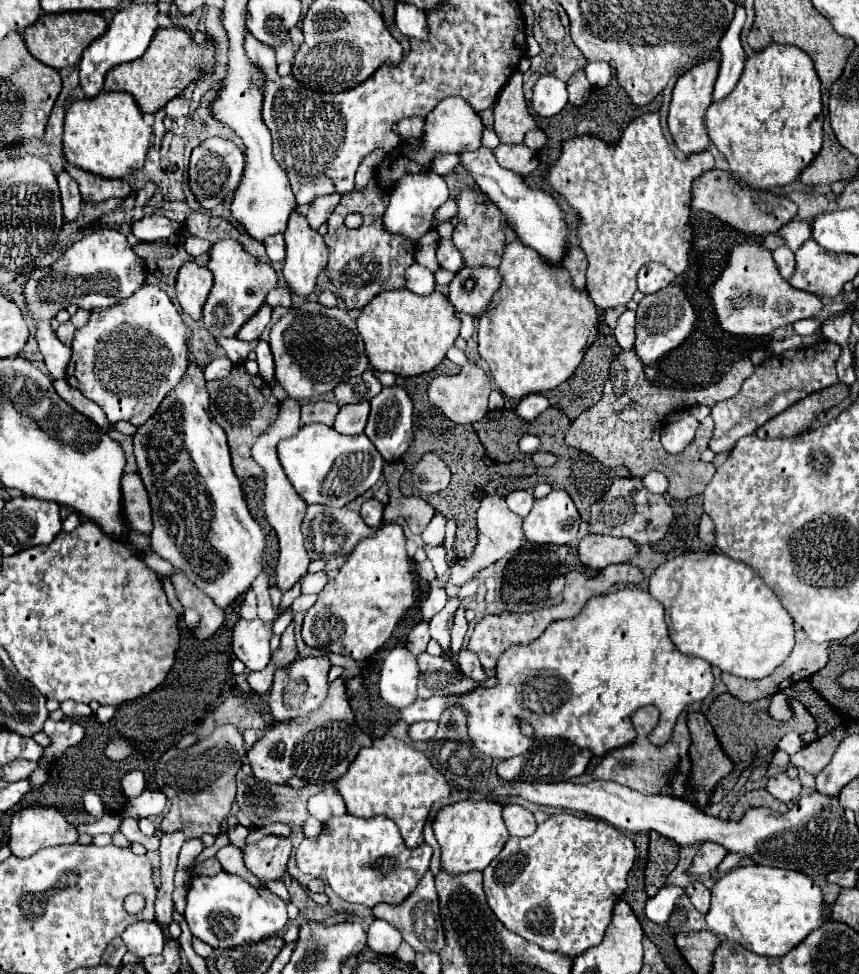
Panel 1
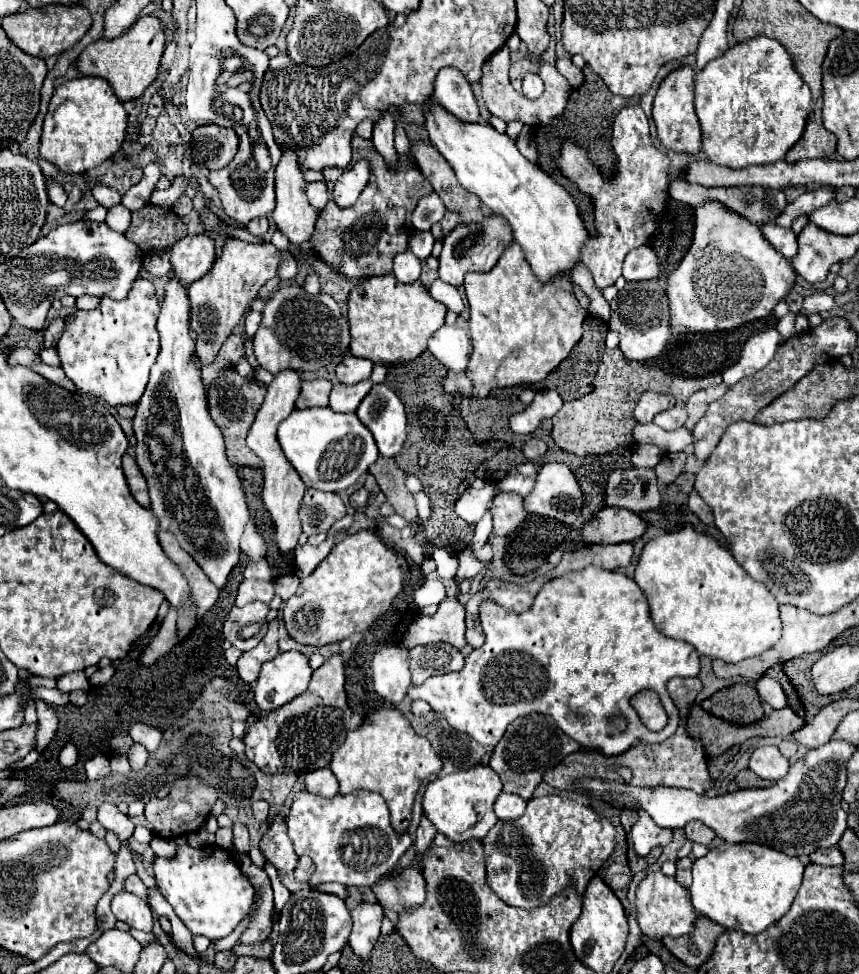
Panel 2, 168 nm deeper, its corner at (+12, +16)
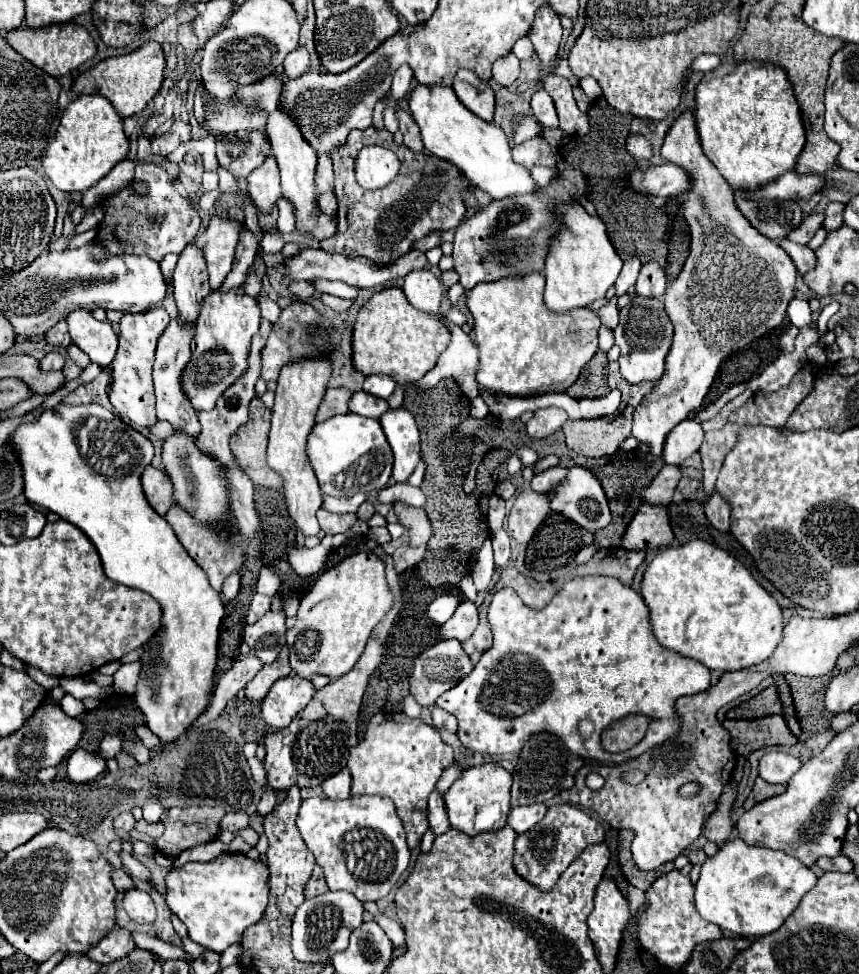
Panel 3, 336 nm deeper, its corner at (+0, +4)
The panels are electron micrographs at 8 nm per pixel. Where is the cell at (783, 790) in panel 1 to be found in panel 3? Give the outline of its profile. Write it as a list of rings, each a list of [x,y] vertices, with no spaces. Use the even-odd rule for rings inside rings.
[[[768,752],[760,758],[758,772],[760,778],[772,784],[786,784],[802,766],[800,758],[786,752]]]

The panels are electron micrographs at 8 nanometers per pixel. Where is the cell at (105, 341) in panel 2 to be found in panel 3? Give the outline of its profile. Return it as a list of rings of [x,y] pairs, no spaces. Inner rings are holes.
[[[154,308],[142,314],[124,314],[120,320],[120,346],[114,362],[110,364],[110,374],[114,376],[114,384],[110,388],[112,406],[130,418],[138,426],[156,424],[156,396],[152,384],[152,366],[154,366],[154,350],[158,344],[158,336],[168,326],[168,312],[164,308]]]

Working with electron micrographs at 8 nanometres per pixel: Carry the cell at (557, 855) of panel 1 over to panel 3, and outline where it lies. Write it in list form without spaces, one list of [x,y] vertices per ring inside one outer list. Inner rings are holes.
[[[568,804],[550,806],[546,816],[528,832],[516,838],[516,852],[514,852],[514,868],[516,872],[526,878],[530,884],[538,886],[540,890],[550,890],[560,874],[570,866],[570,862],[590,844],[604,842],[602,826],[590,818],[588,814],[580,812]]]

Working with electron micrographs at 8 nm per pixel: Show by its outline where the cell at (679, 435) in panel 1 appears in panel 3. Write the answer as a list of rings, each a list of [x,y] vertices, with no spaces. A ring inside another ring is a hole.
[[[694,420],[680,422],[666,438],[662,460],[666,464],[682,464],[690,454],[698,452],[704,440],[704,430]]]

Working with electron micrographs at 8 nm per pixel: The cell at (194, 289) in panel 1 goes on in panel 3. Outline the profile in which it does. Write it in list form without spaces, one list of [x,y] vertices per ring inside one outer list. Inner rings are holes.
[[[212,216],[206,230],[196,236],[198,248],[204,250],[212,290],[218,290],[228,272],[232,270],[236,244],[242,230],[244,222],[238,222],[236,218]]]

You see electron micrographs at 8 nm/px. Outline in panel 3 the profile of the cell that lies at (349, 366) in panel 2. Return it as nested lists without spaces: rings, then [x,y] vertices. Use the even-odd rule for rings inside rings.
[[[376,374],[376,376],[368,376],[364,382],[364,390],[368,394],[374,394],[378,398],[388,398],[394,390],[396,390],[396,382],[390,376],[384,374]]]

